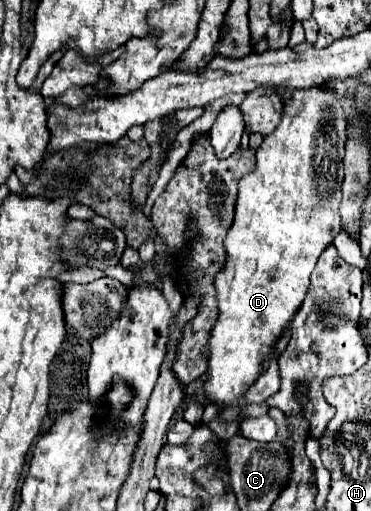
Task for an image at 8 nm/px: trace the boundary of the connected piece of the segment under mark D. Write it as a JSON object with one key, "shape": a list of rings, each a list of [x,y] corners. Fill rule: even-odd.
{"shape":[[[310,88],[310,92],[294,90],[284,102],[284,112],[278,128],[264,136],[256,150],[256,168],[238,182],[238,198],[234,206],[234,222],[224,240],[228,260],[218,272],[214,284],[218,292],[220,316],[210,332],[208,396],[218,404],[238,404],[244,392],[258,380],[272,346],[282,334],[286,322],[294,316],[310,286],[310,274],[318,256],[340,232],[340,184],[342,158],[346,142],[346,116],[336,98],[334,88]]]}

